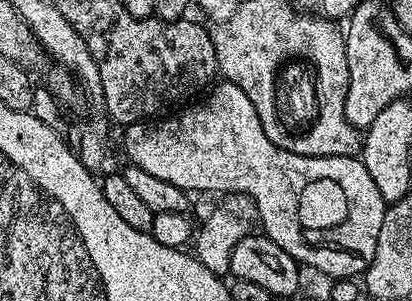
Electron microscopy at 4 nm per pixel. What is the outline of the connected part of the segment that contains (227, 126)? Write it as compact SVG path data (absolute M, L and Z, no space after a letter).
M222 80L210 92L203 102L188 107L183 114L159 117L153 124L140 121L125 127L122 146L129 161L187 192L215 190L218 196L245 194L254 202L257 221L262 221L261 229L266 237L280 244L280 248L303 267L311 266L327 274L330 280L365 275L376 256L376 240L388 203L380 196L380 188L376 188L372 176L368 176L368 168L364 168L361 157L317 158L285 150L272 144L271 134L264 132L264 124L260 124L252 100L248 100L236 84Z

